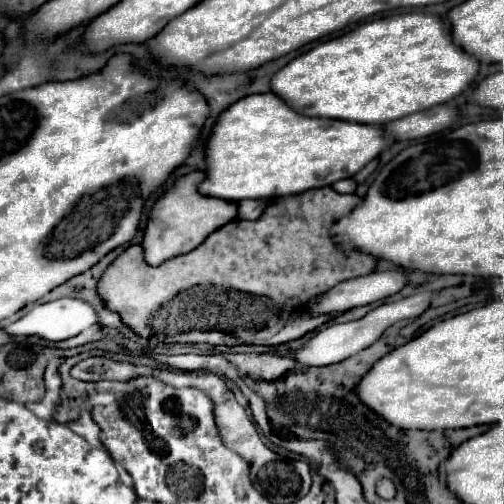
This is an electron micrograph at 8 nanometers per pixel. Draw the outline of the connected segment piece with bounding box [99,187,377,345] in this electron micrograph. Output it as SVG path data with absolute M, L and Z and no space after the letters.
M321 187L321 189L311 189L307 193L301 193L301 195L293 195L293 197L281 197L281 199L275 199L271 201L263 215L255 221L243 221L243 219L235 219L231 223L227 223L225 227L213 231L209 235L209 239L205 239L197 249L193 249L191 253L185 253L185 255L179 255L179 257L173 257L169 261L165 261L163 265L159 267L151 267L147 265L145 257L143 257L143 247L141 245L131 245L121 257L115 259L113 265L107 267L107 271L103 273L101 277L101 283L99 283L99 295L105 299L105 305L113 311L117 311L123 319L125 325L129 325L135 333L139 333L141 337L151 337L157 335L159 341L165 341L165 343L211 343L211 345L241 345L241 343L257 343L257 345L281 345L281 343L289 343L293 339L299 339L303 335L307 335L309 331L317 329L319 325L327 323L329 319L337 317L337 313L329 313L329 315L309 315L307 313L307 305L317 299L319 295L327 293L329 289L333 289L337 283L345 281L345 279L353 279L353 277L359 277L359 275L365 275L365 273L371 273L377 265L377 259L369 253L363 253L363 251L357 251L353 247L347 247L343 245L341 241L335 239L335 235L331 233L333 229L333 223L337 223L339 219L343 219L345 215L349 215L357 205L361 203L361 199L357 195L341 195L337 193L333 187Z

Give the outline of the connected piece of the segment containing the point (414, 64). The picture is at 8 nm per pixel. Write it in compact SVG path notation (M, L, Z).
M395 13L395 15L387 15L387 17L379 17L379 19L371 19L365 23L359 23L355 29L323 41L319 45L315 45L311 51L299 55L297 59L293 59L291 63L287 63L281 71L275 73L275 77L271 79L271 89L273 93L277 93L279 97L283 97L291 107L295 107L295 111L299 111L301 115L309 115L309 117L329 117L329 119L345 119L345 121L355 121L355 123L389 123L395 121L397 117L405 117L409 113L417 113L421 109L429 109L429 105L439 105L445 101L451 101L455 97L459 97L463 91L467 91L479 77L483 63L469 55L467 51L463 51L451 37L449 33L449 25L445 23L445 19L441 15L427 15L427 13Z

